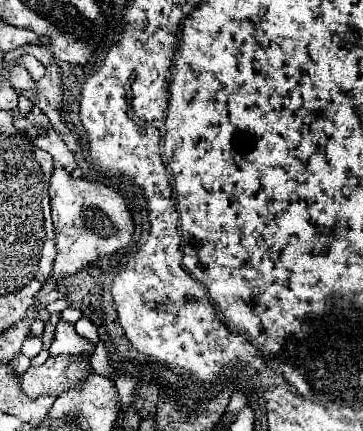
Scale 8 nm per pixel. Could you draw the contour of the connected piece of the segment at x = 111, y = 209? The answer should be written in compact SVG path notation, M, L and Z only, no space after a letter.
M55 169L51 177L51 217L55 225L55 261L63 261L63 273L73 275L95 259L117 253L133 239L133 217L123 195L99 181L73 179L65 169Z

